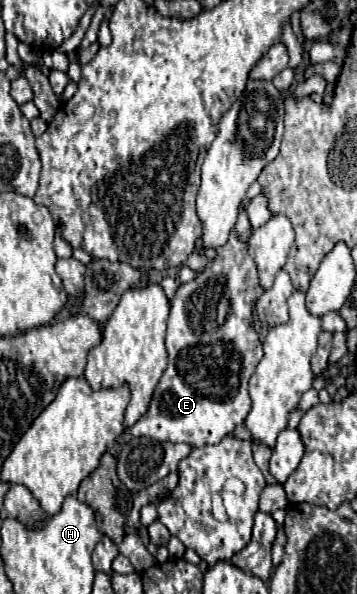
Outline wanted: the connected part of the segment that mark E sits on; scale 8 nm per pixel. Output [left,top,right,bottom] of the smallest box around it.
[118,232,264,448]

